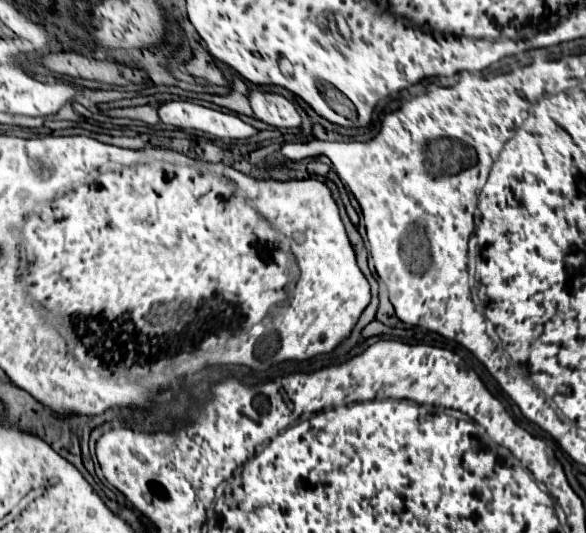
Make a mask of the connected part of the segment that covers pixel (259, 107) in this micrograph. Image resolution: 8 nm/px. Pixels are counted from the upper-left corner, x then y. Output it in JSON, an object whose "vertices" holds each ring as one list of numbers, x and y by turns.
{"vertices":[[250,89,248,101,254,111,254,117,272,127,280,129,280,127,300,127,302,125,296,103,280,93]]}

